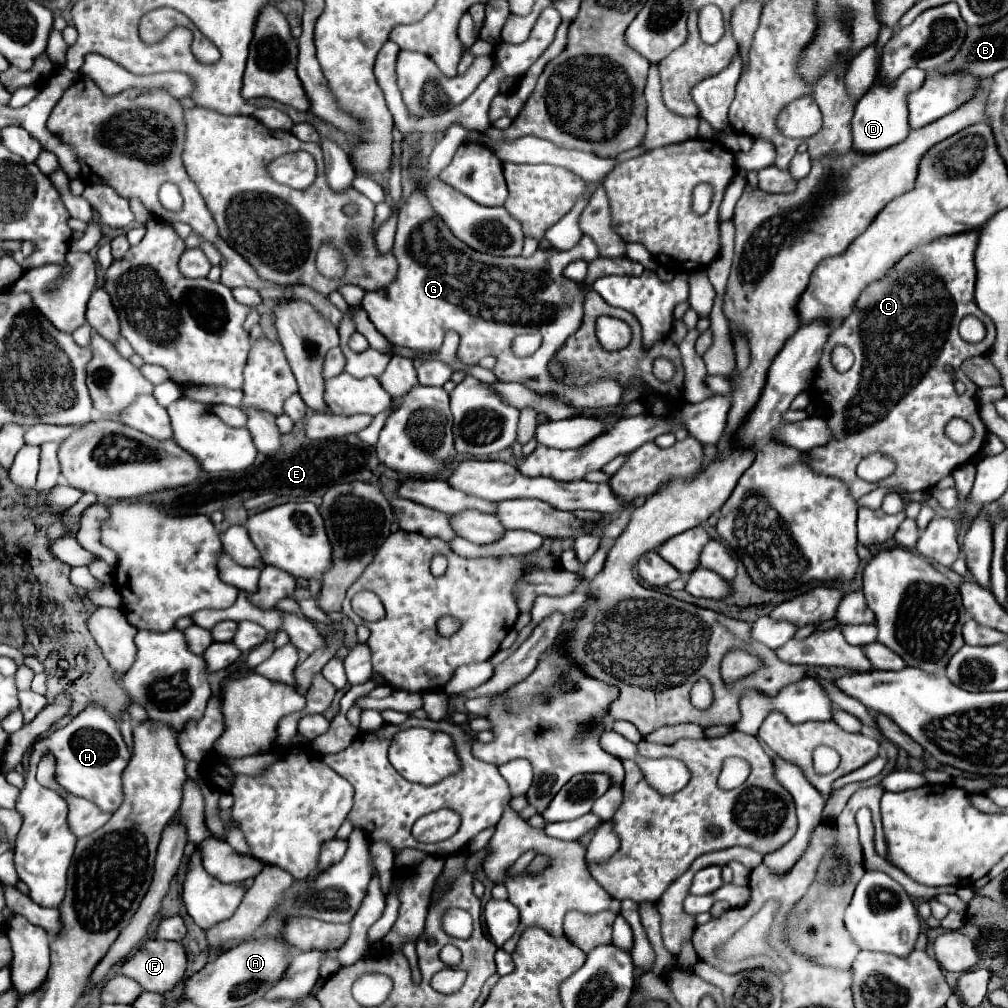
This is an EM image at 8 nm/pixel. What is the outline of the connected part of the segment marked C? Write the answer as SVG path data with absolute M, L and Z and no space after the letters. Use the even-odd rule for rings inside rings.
M971 230L971 232L935 240L933 244L927 244L921 250L905 256L901 264L897 264L889 272L889 276L885 276L879 282L873 282L861 294L851 316L841 326L833 328L829 340L825 342L823 356L817 368L817 378L813 382L813 390L817 392L821 406L831 406L831 418L827 418L827 424L833 432L833 440L821 448L813 448L809 452L809 462L815 472L847 482L855 500L859 500L861 496L869 494L879 486L887 486L887 488L901 486L907 492L931 490L941 478L951 474L957 466L969 462L985 442L987 430L985 424L981 424L979 404L975 398L979 388L961 370L961 364L967 358L987 354L995 340L995 326L991 318L987 318L977 308L973 298L975 292L973 254L975 254L977 238L979 238L979 230ZM969 314L983 320L987 328L987 336L979 344L965 342L957 332L959 322ZM837 344L849 346L855 354L855 364L847 372L837 372L831 364L831 350ZM955 386L963 386L963 394L959 394ZM953 418L963 418L973 426L973 438L969 442L957 444L947 438L945 426ZM871 452L889 454L897 464L895 474L875 484L861 480L855 468Z

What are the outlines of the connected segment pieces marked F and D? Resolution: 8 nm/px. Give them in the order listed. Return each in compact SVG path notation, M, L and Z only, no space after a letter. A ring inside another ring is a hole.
M147 940L121 968L121 974L137 980L143 990L165 994L185 978L187 956L181 942Z
M907 68L897 82L893 84L873 84L867 94L857 102L855 114L851 118L851 134L853 134L853 150L863 154L881 152L899 144L909 134L909 114L907 114L907 94L917 90L927 72L921 68Z

